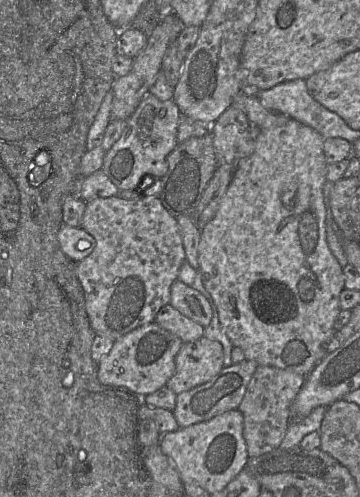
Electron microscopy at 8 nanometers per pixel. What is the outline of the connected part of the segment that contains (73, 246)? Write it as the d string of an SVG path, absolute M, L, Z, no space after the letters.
M62 225L58 240L63 253L74 262L89 256L95 248L95 239L81 227Z

